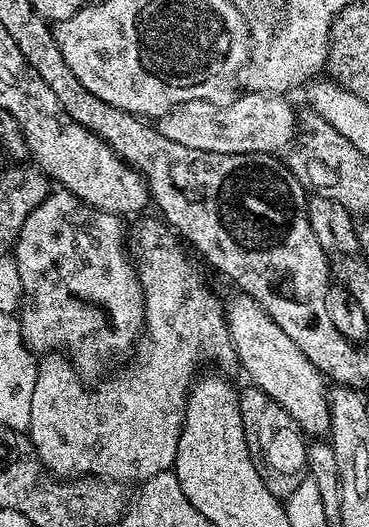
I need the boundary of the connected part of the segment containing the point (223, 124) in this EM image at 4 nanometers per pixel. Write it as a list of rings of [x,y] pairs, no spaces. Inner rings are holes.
[[[250,91],[244,94],[244,97],[236,96],[220,105],[209,101],[191,101],[188,105],[179,105],[158,118],[157,128],[161,135],[165,135],[165,139],[173,139],[173,143],[182,143],[197,151],[282,154],[282,149],[286,150],[297,137],[297,113],[291,110],[288,98]]]

